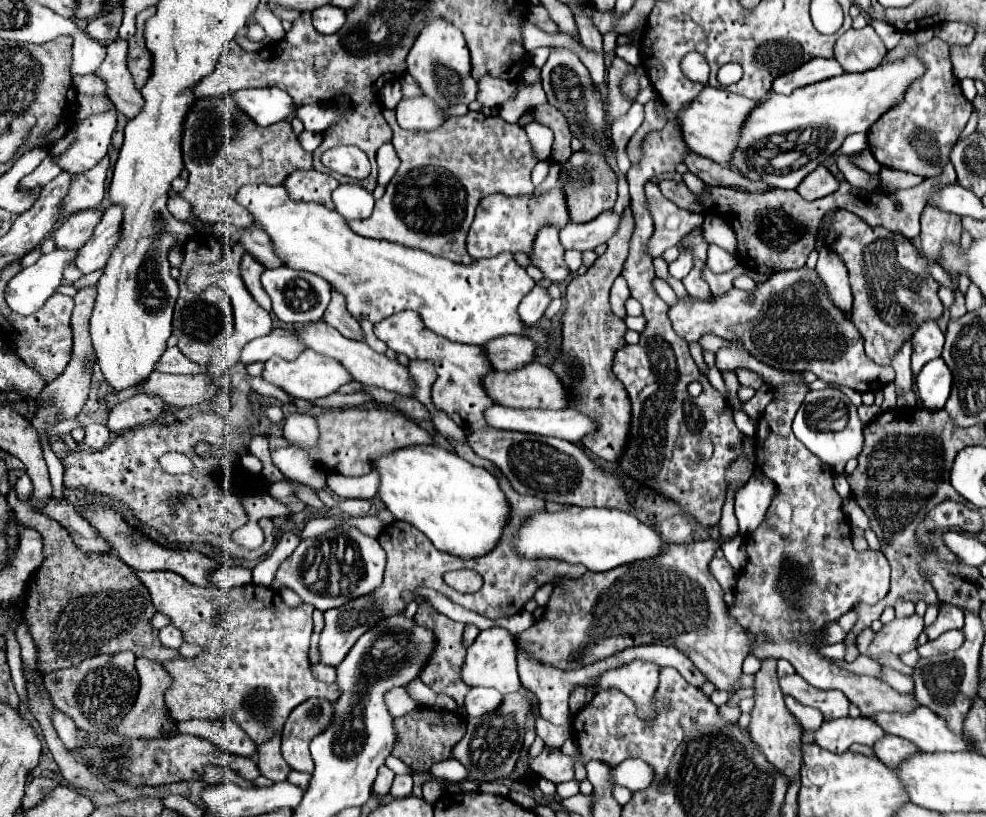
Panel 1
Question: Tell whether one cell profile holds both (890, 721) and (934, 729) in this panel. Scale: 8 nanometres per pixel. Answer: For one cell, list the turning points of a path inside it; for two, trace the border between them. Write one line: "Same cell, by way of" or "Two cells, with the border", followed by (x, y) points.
Same cell, by way of (913, 727)

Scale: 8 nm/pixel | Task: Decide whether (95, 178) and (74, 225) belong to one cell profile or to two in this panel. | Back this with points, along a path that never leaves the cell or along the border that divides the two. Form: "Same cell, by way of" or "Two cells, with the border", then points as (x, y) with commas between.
Two cells, with the border (61, 220), (67, 219), (71, 214), (74, 214), (75, 212), (80, 212), (81, 210), (99, 208)

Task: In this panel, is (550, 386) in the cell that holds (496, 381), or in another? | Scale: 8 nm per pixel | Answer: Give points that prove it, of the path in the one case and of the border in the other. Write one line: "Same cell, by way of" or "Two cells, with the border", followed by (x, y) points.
Same cell, by way of (528, 391)

